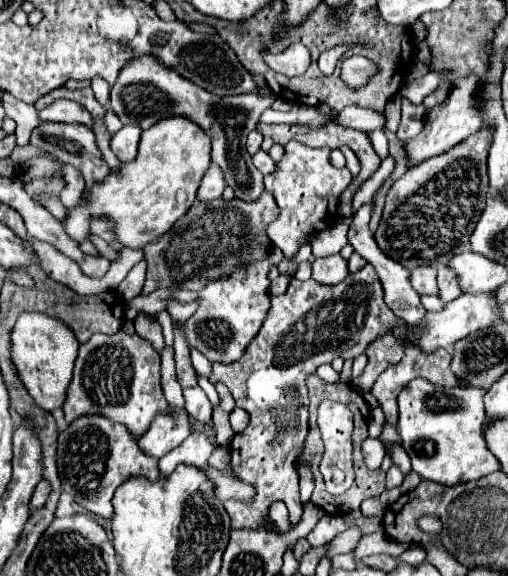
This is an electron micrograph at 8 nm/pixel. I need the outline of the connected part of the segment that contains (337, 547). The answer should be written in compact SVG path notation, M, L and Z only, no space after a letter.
M352 527L340 533L330 541L329 549L325 557L332 558L335 555L351 552L361 539L361 531Z

